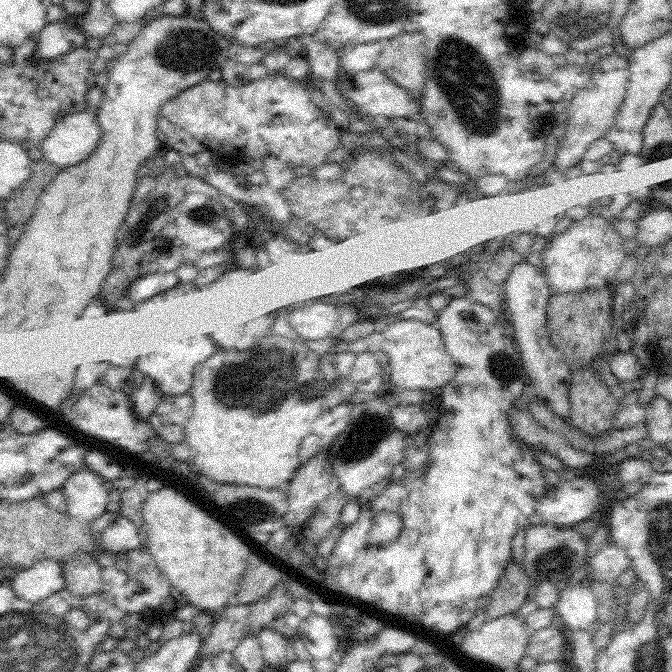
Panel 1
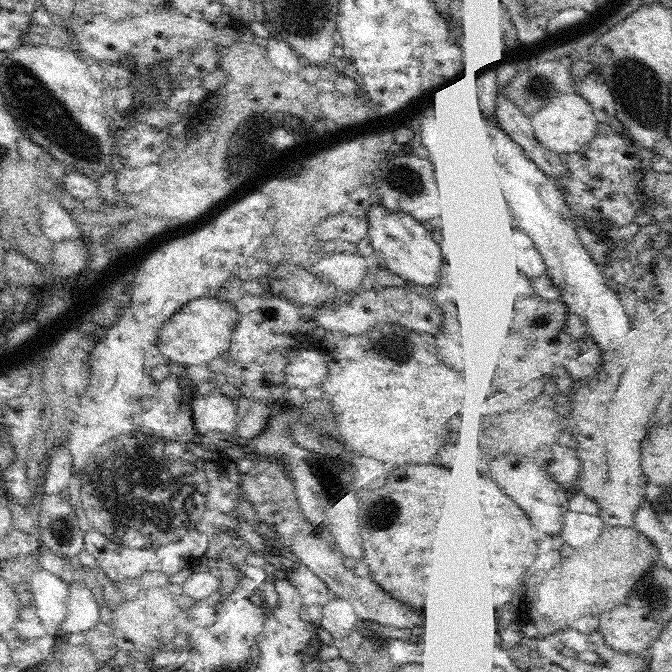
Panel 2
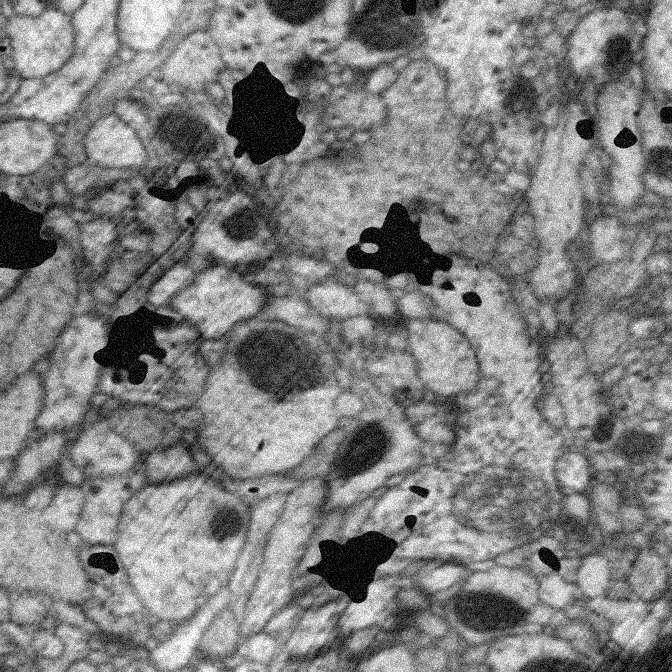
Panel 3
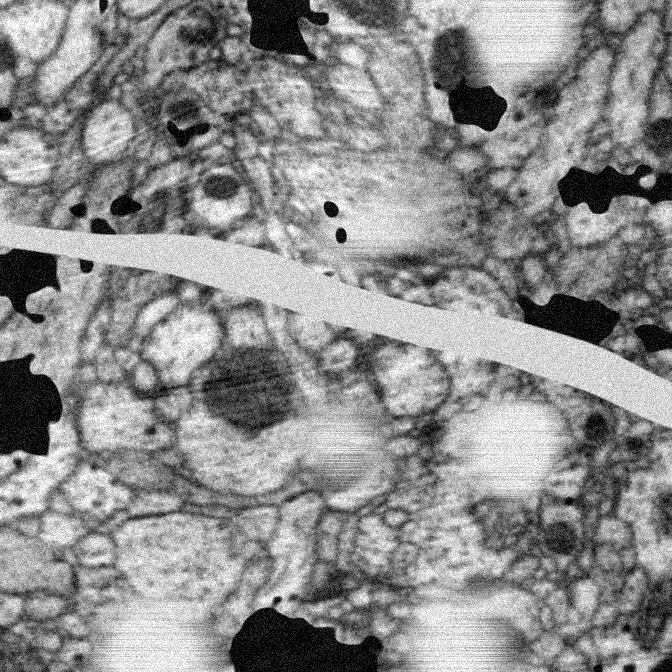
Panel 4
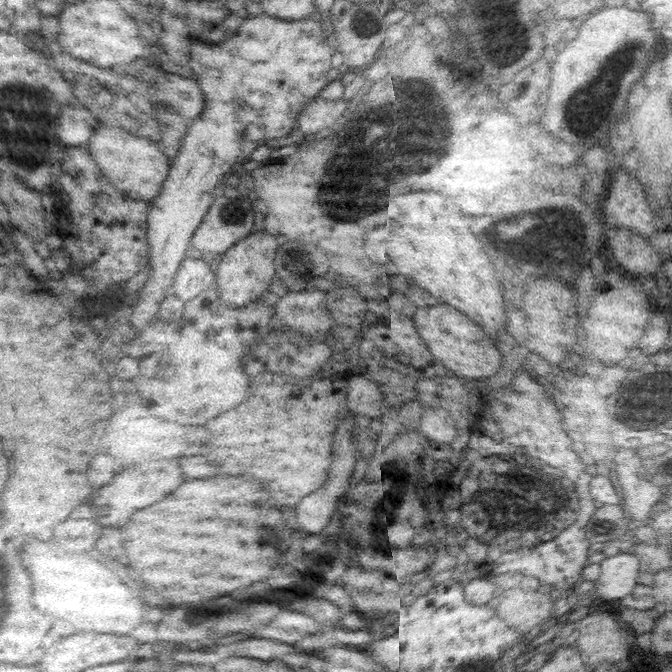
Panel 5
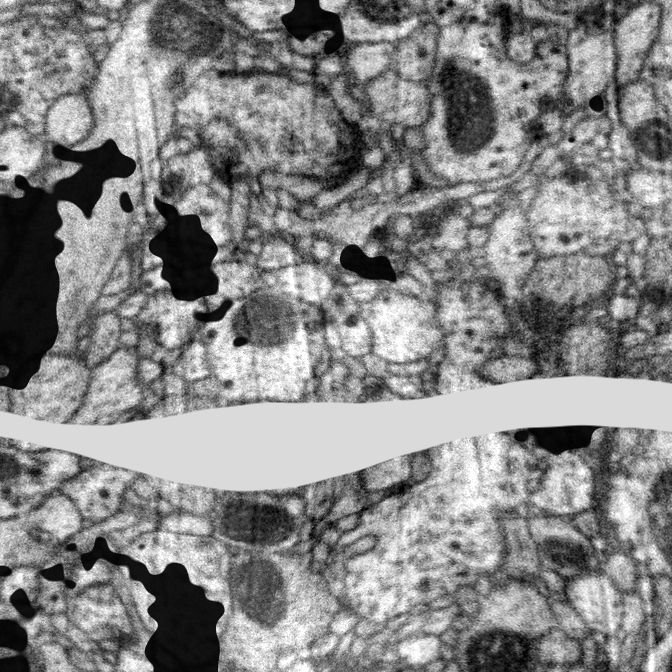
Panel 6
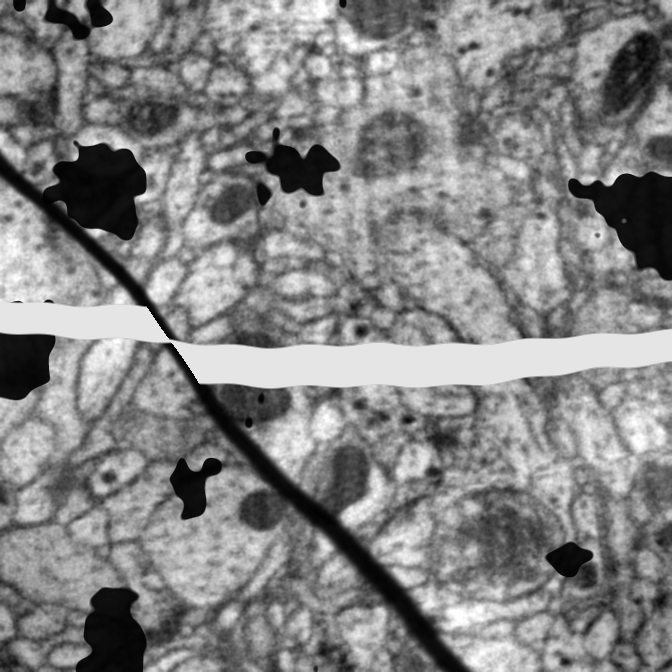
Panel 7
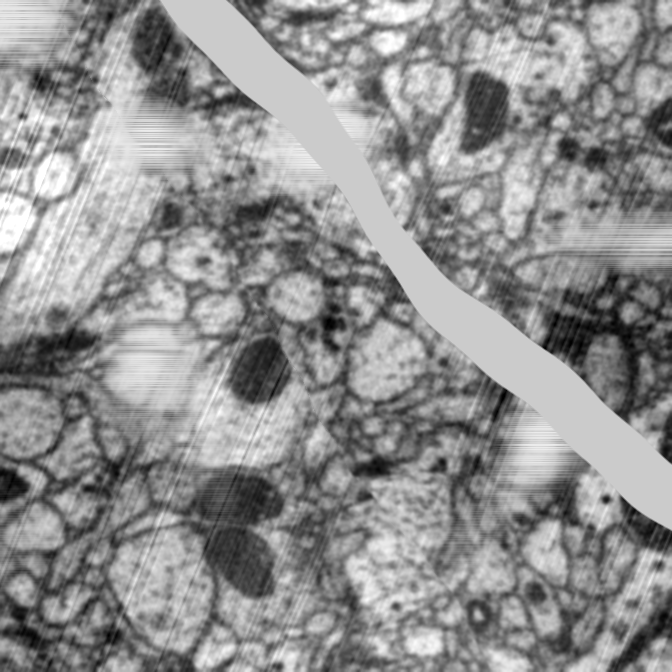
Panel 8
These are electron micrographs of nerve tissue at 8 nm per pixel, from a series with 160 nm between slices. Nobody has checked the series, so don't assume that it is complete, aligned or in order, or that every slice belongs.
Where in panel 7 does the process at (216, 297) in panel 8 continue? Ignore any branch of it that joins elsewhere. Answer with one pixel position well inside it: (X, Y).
(305, 310)

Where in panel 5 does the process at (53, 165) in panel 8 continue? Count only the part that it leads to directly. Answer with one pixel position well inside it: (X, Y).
(135, 166)

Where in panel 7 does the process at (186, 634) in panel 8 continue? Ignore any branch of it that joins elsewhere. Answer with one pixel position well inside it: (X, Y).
(209, 537)

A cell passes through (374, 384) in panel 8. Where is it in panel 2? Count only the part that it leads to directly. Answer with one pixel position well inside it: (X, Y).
(203, 330)

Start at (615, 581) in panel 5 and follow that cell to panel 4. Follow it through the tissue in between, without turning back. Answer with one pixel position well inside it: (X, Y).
(584, 594)

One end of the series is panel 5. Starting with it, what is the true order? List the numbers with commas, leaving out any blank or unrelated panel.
5, 2, 7, 3, 4, 1, 6, 8

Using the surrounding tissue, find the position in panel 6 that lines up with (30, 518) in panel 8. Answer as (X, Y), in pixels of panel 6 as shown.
(39, 503)

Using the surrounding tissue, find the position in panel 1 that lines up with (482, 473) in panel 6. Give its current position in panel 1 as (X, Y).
(481, 473)

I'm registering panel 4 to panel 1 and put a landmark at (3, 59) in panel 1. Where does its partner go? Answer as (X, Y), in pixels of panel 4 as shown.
(31, 57)

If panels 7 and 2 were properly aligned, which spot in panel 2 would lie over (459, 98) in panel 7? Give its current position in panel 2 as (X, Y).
(215, 102)

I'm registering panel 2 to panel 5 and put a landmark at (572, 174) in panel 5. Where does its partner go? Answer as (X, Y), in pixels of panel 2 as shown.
(100, 209)

